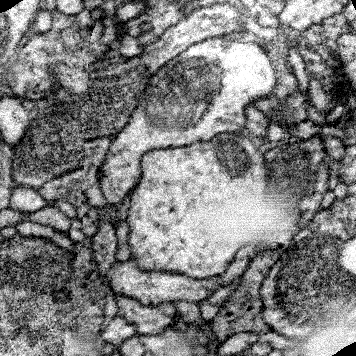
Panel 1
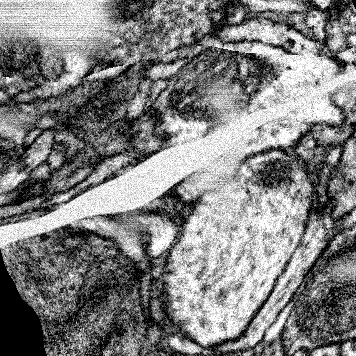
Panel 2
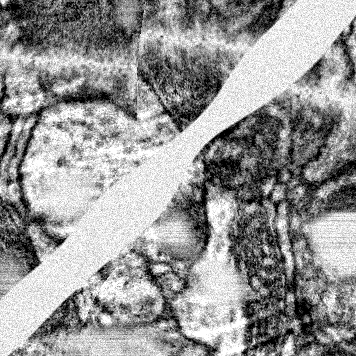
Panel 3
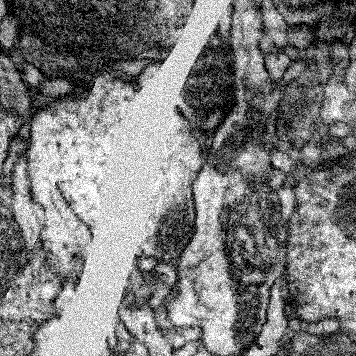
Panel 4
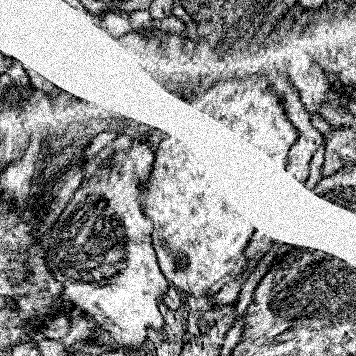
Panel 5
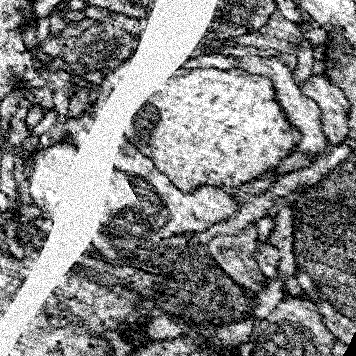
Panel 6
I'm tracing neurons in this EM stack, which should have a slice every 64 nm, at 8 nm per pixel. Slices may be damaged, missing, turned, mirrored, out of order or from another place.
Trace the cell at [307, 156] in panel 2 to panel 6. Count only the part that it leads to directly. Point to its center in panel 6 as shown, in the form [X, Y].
[80, 101]

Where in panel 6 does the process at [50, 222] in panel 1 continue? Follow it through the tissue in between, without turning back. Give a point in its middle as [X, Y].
[291, 288]

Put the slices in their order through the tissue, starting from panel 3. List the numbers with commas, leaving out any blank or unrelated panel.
3, 4, 2, 5, 6, 1

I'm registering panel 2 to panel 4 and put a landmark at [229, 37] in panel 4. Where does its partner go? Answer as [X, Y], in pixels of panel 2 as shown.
[52, 198]

